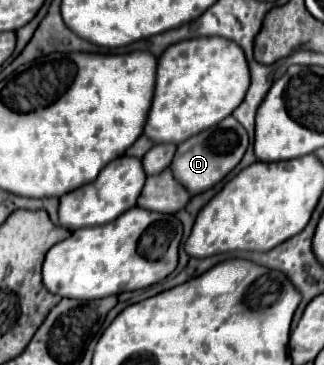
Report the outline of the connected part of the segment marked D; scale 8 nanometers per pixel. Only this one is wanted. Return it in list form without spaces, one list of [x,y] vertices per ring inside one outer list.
[[[228,116],[220,124],[178,144],[170,170],[172,170],[174,180],[178,180],[194,196],[194,194],[200,194],[200,192],[212,188],[214,184],[218,184],[242,160],[246,148],[248,148],[246,130],[242,128],[242,124],[238,120]]]

